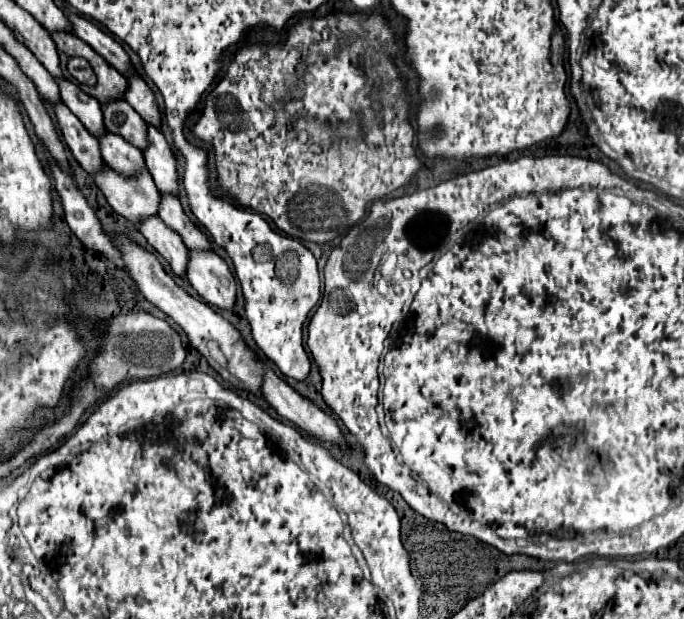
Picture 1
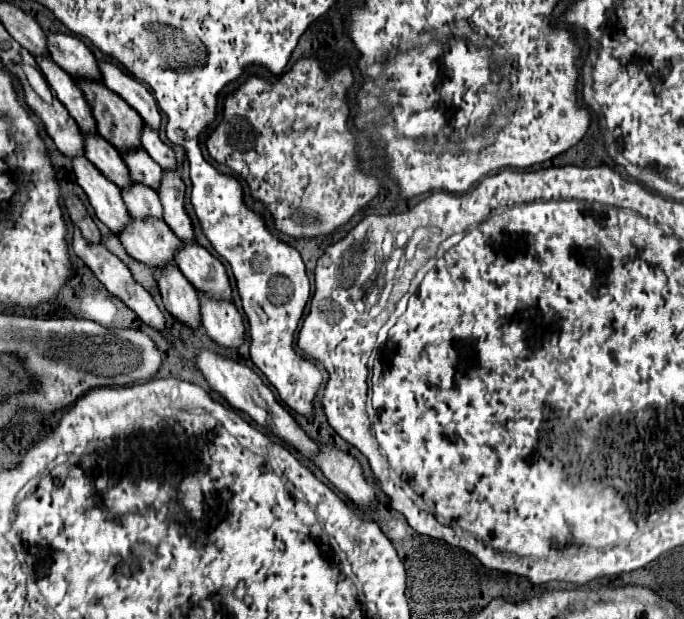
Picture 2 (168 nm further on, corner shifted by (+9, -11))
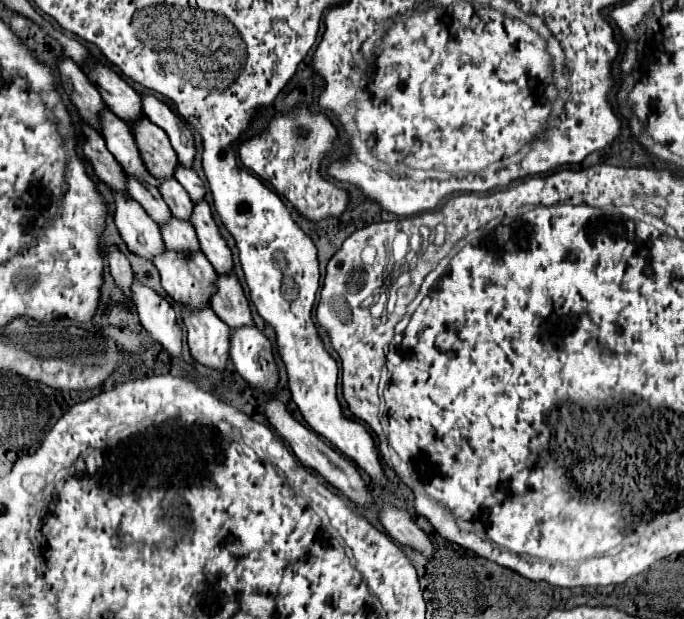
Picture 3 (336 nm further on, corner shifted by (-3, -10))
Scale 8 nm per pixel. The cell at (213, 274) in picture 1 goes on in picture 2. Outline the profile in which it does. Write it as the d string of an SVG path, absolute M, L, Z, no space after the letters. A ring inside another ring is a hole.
M200 294L202 308L202 326L206 334L222 348L238 350L244 344L244 322L240 312L230 302L216 302Z

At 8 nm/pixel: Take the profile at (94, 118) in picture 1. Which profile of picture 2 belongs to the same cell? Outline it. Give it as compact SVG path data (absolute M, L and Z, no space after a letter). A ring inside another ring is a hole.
M84 134L84 138L86 138L86 158L92 164L96 164L96 168L100 168L100 172L104 172L108 180L118 184L118 188L124 188L124 184L128 184L128 180L132 178L128 176L128 168L124 168L124 160L120 160L118 150L112 148L102 136Z

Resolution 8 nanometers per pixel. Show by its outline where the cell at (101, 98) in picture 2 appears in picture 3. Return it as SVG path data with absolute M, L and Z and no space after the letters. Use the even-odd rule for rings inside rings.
M148 117L136 119L130 123L130 129L148 173L156 179L160 179L160 175L172 175L172 167L176 167L178 157L172 151L168 135L164 135L164 131Z

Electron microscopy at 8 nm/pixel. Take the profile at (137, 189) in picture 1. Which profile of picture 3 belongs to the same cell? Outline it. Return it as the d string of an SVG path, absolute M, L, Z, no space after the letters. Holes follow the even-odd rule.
M164 249L152 263L160 271L162 287L166 293L182 305L202 307L208 303L208 291L212 291L212 279L216 271L202 251L172 251Z

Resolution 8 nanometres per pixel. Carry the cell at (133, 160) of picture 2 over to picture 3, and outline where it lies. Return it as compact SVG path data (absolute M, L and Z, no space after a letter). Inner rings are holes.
M164 177L160 181L160 195L170 207L172 215L180 215L182 219L188 219L188 211L192 211L192 199L184 191L184 187L174 177Z

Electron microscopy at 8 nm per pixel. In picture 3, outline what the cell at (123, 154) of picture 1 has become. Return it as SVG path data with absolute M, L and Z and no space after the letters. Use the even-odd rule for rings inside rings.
M170 217L166 223L160 225L160 233L166 247L172 247L174 251L196 251L200 245L196 243L196 233L192 231L192 225L184 219Z

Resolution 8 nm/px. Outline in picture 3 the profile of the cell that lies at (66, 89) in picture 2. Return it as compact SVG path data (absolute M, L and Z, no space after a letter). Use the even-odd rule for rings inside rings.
M108 107L98 113L98 121L108 151L116 157L124 171L140 171L140 175L148 175L148 171L144 171L144 163L140 163L140 155L136 155L136 143L132 143L128 123L116 117Z

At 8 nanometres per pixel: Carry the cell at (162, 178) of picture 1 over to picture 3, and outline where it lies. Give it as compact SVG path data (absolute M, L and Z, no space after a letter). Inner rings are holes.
M198 201L194 203L192 215L190 215L190 223L196 229L198 241L200 241L200 249L204 251L204 255L208 257L208 261L212 263L212 267L216 271L232 271L232 253L226 245L226 241L222 239L214 219L212 219L212 211L210 205L206 201Z

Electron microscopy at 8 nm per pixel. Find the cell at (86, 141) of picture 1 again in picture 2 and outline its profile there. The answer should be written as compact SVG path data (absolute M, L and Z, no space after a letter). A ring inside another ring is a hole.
M80 156L74 158L74 174L76 182L86 192L98 220L110 228L116 236L120 234L120 228L128 224L128 208L124 208L124 200L120 200L120 188L112 184L88 158Z

